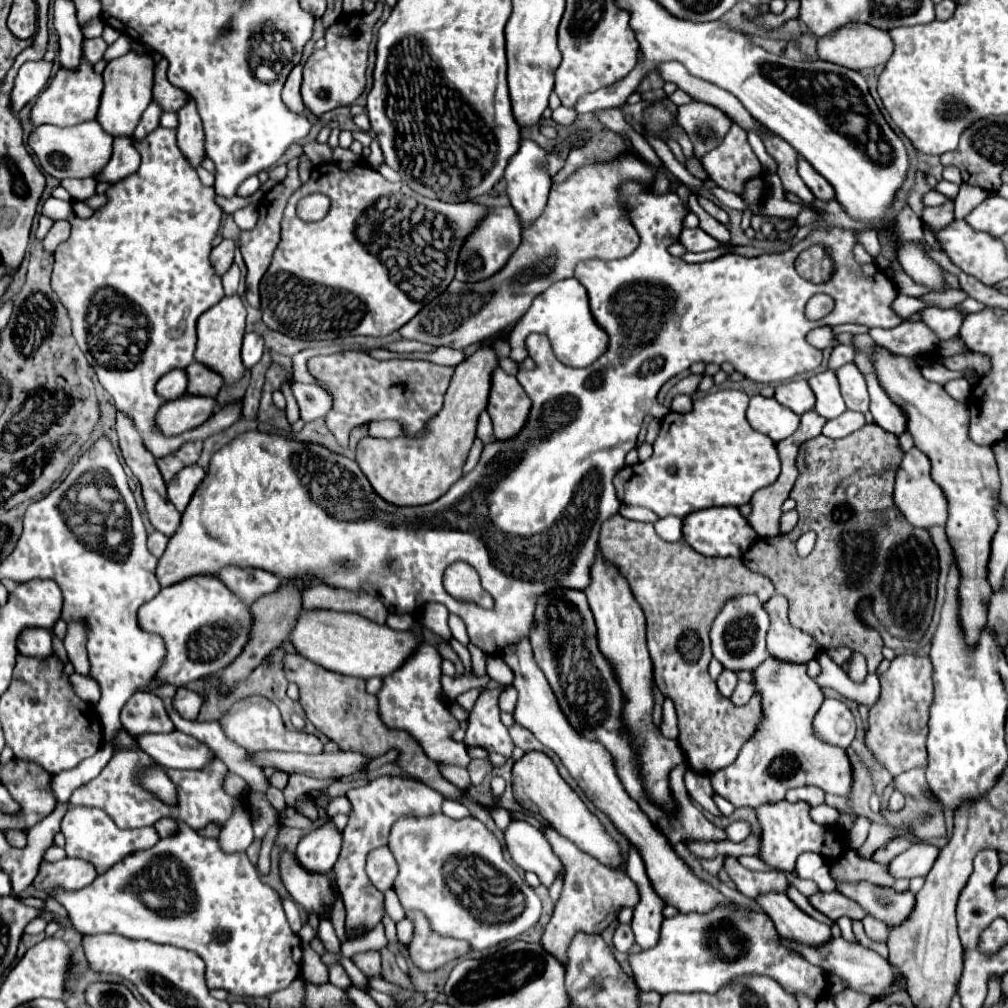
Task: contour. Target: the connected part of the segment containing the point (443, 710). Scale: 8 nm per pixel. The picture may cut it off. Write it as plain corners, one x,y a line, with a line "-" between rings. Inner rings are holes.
423,642
415,653
395,671
383,678
383,687
377,693
379,711
385,725
409,731
423,751
437,763
449,765
469,765
469,755
463,743
451,739
451,733
459,729
459,723
449,715
447,705
441,701
441,663
442,657
435,647

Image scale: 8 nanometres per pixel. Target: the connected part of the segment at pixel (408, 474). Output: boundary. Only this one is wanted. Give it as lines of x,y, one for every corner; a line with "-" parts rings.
493,341
483,343
469,359
465,359
457,369
451,379
451,385
447,389
445,405
443,409
429,421
429,433
423,439
409,439
409,437
397,437
397,439
373,439
365,437
359,441
357,447
357,465
373,485
375,493
379,497
385,497
391,505
427,505
429,501
437,501
453,481
461,477
461,469
465,465
465,459
469,455
469,449
475,441
475,429
477,429
477,419
481,411
485,411
487,401
489,401
489,391
491,391
491,373
499,367
497,353
493,349

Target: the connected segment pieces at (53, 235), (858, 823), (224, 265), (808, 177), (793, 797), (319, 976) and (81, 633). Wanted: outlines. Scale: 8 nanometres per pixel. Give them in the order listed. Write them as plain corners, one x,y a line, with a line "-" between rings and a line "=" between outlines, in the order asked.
57,221
57,225
49,231
49,235
47,235
45,241
43,241
43,243
45,243
45,249
53,253
55,247
69,237
69,231
71,231
71,225
69,225
67,221
=
866,817
857,818
849,832
849,847
851,847
853,850
860,848
867,839
870,826
871,823
=
223,239
213,251
211,251
211,261
213,261
213,269
215,269
215,273
219,275
219,277
223,277
227,271
229,271
229,267
231,267
231,263
233,263
233,251
235,251
235,241
231,241
231,239
=
799,157
799,163
797,163
797,169
799,169
799,177
805,181
805,185
811,189
811,193
823,201
829,201
835,197
833,193
833,187
829,185
829,181
825,181
825,177
821,177
803,157
=
797,787
787,793
787,801
805,801
811,807
825,803
825,793
817,787
=
309,943
303,945
303,979
313,983
325,983
329,981
327,967
321,963
319,953
315,953
=
69,623
67,625
67,637
65,637
65,649
67,649
67,655
69,655
69,661
73,663
73,669
75,673
83,675
83,677
91,677
89,669
89,659
87,659
87,649
85,649
85,625
81,623

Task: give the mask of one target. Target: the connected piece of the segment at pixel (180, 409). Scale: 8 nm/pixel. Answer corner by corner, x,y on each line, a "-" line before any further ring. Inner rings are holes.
183,395
167,401
157,413
157,427
163,435
179,435
203,425
213,415
215,399
199,395

